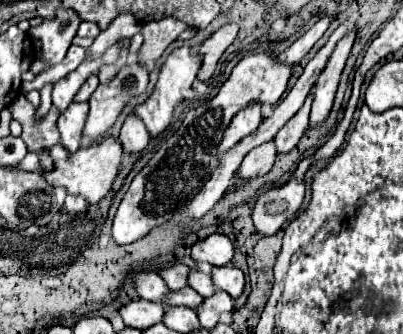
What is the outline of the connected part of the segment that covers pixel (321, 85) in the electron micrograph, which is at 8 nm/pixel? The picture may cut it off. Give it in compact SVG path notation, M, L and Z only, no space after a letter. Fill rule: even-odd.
M351 30L345 38L341 38L325 66L325 70L321 72L319 80L315 82L313 88L313 106L311 106L311 118L309 118L309 128L319 126L321 122L327 120L331 108L333 108L333 98L335 98L335 90L345 66L345 60L351 52L351 46L355 42L355 30Z

